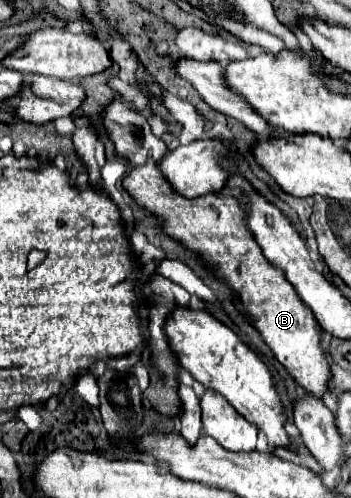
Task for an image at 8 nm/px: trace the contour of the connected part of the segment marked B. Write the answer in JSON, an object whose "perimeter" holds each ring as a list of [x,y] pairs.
{"perimeter":[[[120,99],[112,101],[106,107],[104,125],[116,145],[118,155],[122,155],[132,167],[122,181],[126,191],[144,209],[164,219],[164,231],[172,239],[194,249],[208,261],[210,267],[218,271],[218,275],[242,301],[244,313],[250,315],[250,323],[260,331],[266,345],[274,351],[276,359],[288,369],[288,373],[304,391],[310,391],[312,395],[322,399],[322,395],[328,391],[332,369],[328,363],[328,355],[320,345],[320,325],[312,311],[302,303],[300,295],[284,277],[284,273],[264,257],[260,245],[246,225],[246,213],[240,207],[238,199],[218,197],[218,193],[186,199],[176,193],[158,169],[158,163],[168,153],[166,143],[150,131],[146,115],[132,109],[128,103]]]}

